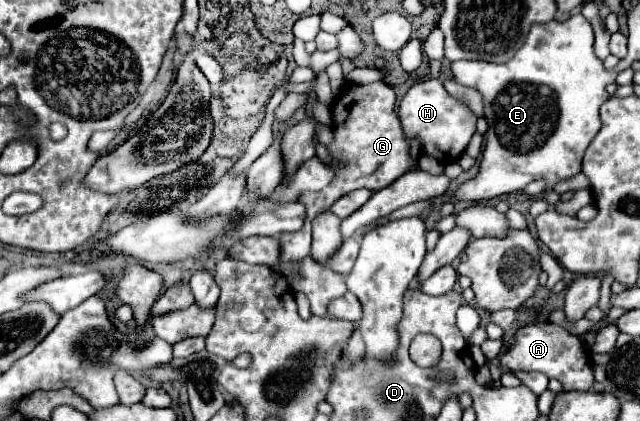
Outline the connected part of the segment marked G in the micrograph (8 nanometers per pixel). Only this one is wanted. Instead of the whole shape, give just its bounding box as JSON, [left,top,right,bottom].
[300,84,414,224]

